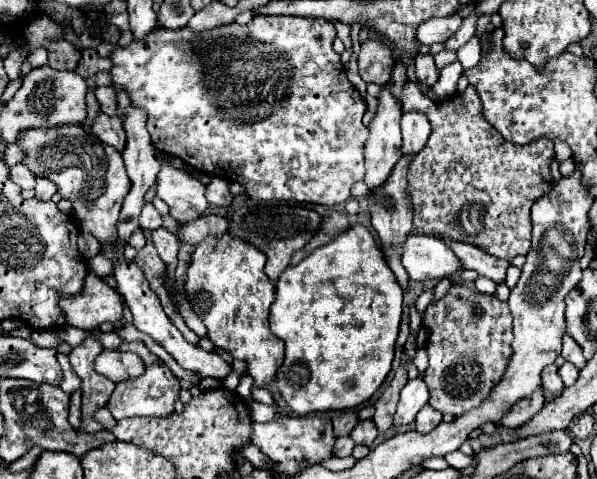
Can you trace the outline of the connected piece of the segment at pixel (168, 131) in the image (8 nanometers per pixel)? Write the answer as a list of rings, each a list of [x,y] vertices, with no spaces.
[[[255,16],[249,24],[225,24],[207,32],[193,32],[189,28],[165,30],[157,28],[145,42],[131,42],[127,48],[115,48],[111,54],[113,62],[113,82],[125,88],[131,96],[133,106],[145,106],[149,112],[147,130],[151,134],[151,142],[159,152],[181,158],[187,166],[205,172],[209,176],[221,176],[229,182],[239,182],[247,188],[247,194],[257,200],[295,200],[295,202],[311,202],[323,206],[337,206],[349,200],[349,188],[353,182],[363,180],[365,162],[363,162],[363,146],[369,136],[367,126],[363,126],[361,118],[367,112],[367,104],[361,94],[347,80],[345,66],[341,56],[333,50],[335,26],[325,18],[301,18],[301,16]]]

